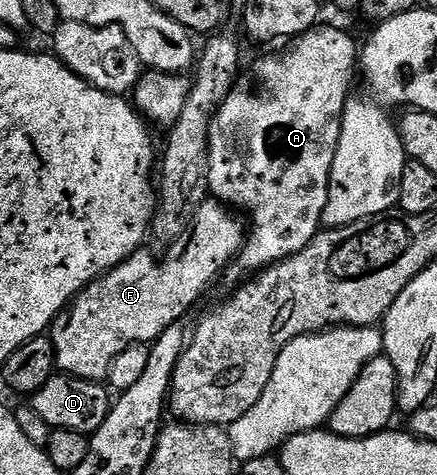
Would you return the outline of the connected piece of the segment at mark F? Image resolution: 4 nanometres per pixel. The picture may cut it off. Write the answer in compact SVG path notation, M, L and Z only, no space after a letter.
M208 200L203 202L201 208L197 208L195 219L193 219L191 225L188 226L187 233L184 234L183 237L178 238L176 242L172 242L166 247L167 255L165 255L160 262L147 251L147 248L140 248L136 250L135 253L128 256L121 264L117 264L112 270L108 270L106 274L100 274L99 277L94 278L91 283L89 283L89 285L76 296L76 298L72 298L70 306L60 312L55 318L55 321L51 324L49 337L53 346L53 352L55 353L56 367L58 367L58 369L64 374L73 375L74 378L84 378L85 380L93 380L94 382L103 382L104 379L106 379L109 368L113 364L113 360L117 360L117 356L121 356L121 352L125 352L125 348L150 344L154 342L163 331L168 330L170 326L174 326L180 320L183 320L179 318L185 317L186 314L198 304L199 297L201 297L202 294L214 284L215 277L217 277L218 274L230 264L230 262L232 265L233 259L243 248L243 243L245 241L245 226L244 223L242 226L234 216L236 217L236 215L232 213L224 203L218 200Z

